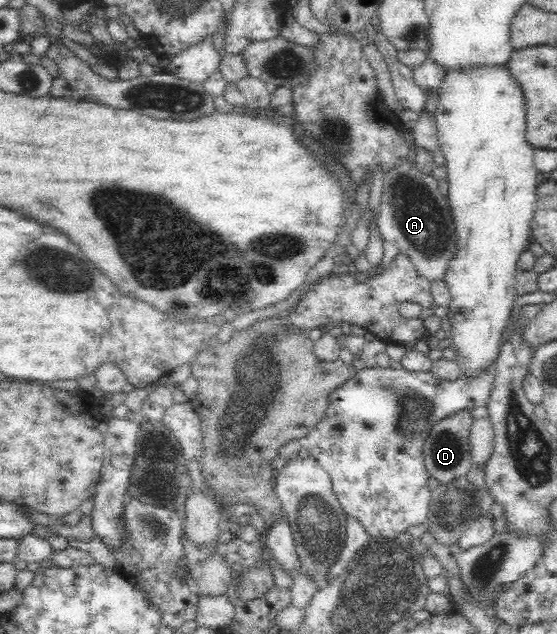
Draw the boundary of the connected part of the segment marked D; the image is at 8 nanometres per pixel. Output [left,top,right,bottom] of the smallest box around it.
[422,409,474,484]

